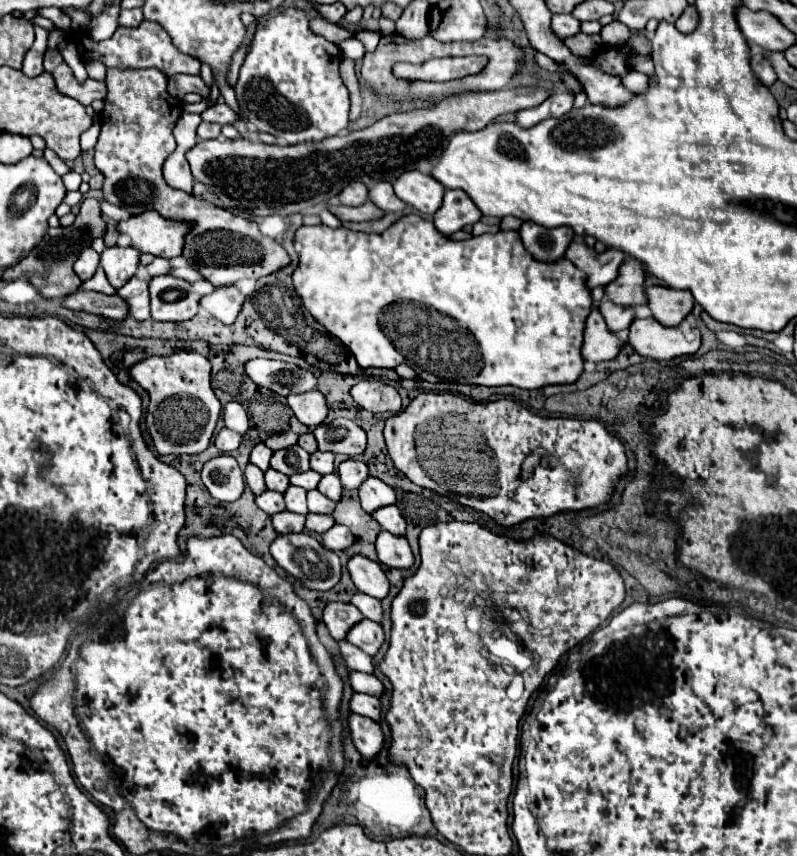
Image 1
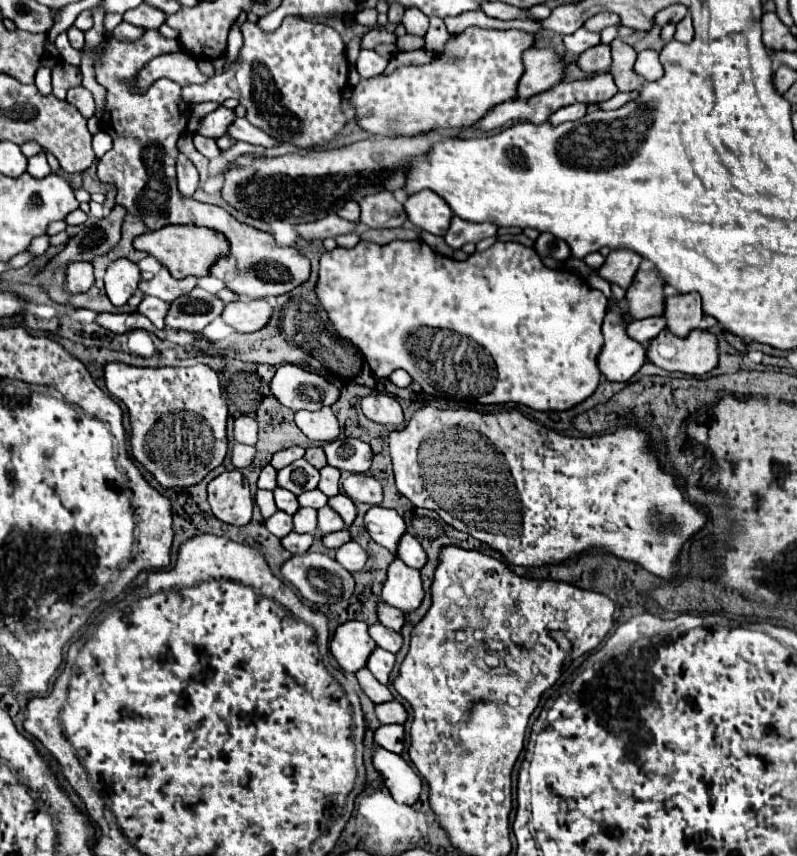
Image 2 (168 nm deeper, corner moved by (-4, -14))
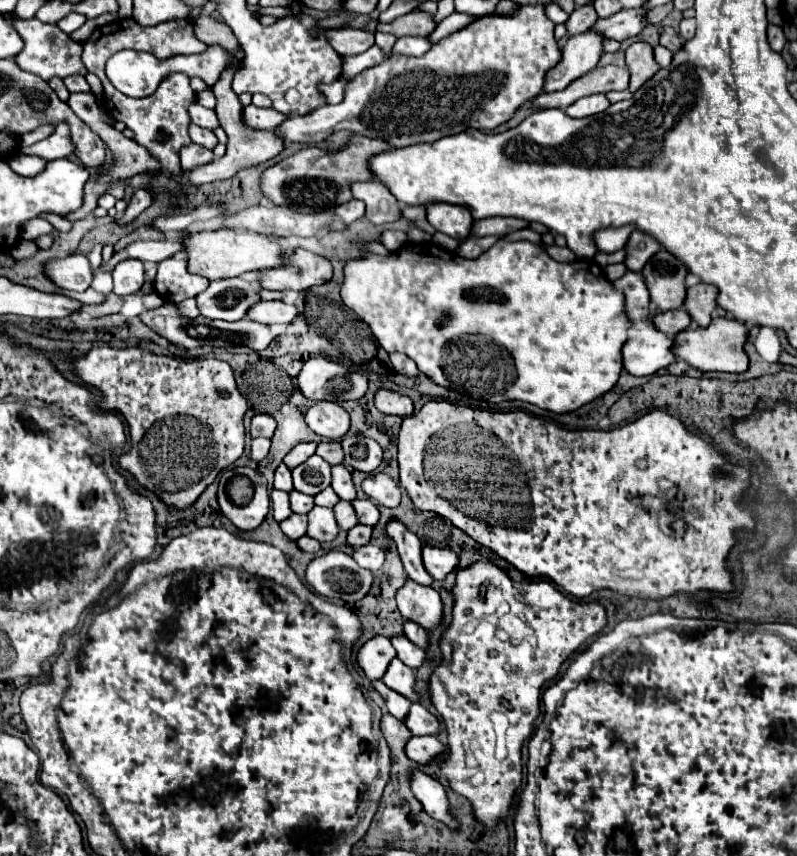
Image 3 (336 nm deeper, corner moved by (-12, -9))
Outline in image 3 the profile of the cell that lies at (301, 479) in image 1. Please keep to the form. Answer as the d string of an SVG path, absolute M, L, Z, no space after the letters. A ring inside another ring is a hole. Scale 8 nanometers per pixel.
M326 487L324 491L320 491L314 499L316 499L316 505L322 505L322 507L334 507L340 501L340 497L334 493L332 487Z

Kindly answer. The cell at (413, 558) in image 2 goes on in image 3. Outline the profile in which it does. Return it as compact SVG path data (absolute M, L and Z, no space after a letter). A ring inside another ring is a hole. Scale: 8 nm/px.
M422 545L422 561L426 571L438 581L442 581L446 573L450 573L458 565L458 557L454 557L450 549L436 549L430 545Z

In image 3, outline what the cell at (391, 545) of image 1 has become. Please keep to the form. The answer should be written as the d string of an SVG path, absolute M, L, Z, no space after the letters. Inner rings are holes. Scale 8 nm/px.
M410 577L396 593L398 609L404 619L412 619L424 629L432 629L442 621L442 601L436 589L420 585Z

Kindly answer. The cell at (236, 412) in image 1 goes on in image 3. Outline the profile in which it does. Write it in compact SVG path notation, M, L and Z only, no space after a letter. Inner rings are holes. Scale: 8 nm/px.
M258 413L252 417L252 423L250 423L252 437L268 437L270 439L274 435L274 429L276 429L274 417L268 417L264 413Z

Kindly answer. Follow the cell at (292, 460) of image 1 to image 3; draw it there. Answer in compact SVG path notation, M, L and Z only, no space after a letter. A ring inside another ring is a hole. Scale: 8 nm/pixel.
M312 455L304 463L300 463L296 469L292 469L292 477L294 477L294 489L306 495L320 493L332 481L330 465L318 455Z

